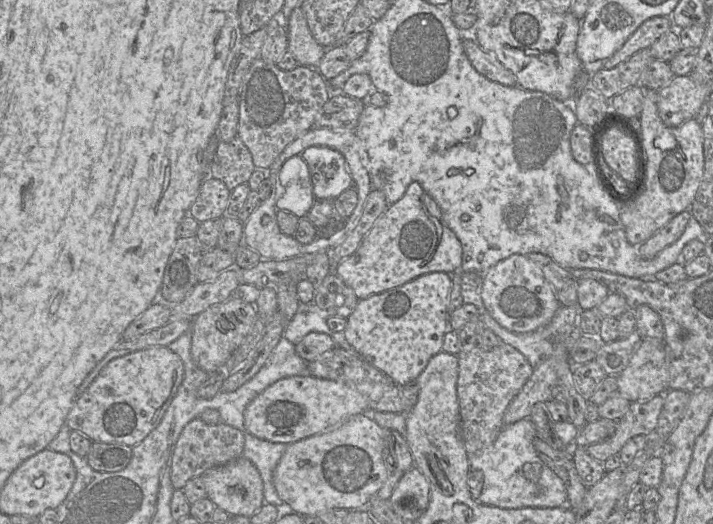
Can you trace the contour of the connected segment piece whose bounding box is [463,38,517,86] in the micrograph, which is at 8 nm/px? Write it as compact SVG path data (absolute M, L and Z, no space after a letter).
M463 38L464 51L473 67L487 79L505 86L516 86L515 75L497 57L484 50L473 38Z

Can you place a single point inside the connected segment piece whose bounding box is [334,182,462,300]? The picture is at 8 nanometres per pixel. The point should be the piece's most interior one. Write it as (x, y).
(410, 238)

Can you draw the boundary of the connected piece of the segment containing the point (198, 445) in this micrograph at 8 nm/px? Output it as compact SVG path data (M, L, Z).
M199 417L194 418L183 428L173 450L170 479L174 489L182 490L188 480L241 457L244 445L244 434L240 430L223 422L209 425Z

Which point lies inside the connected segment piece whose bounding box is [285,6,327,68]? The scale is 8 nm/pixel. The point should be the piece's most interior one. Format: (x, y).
(306, 50)

